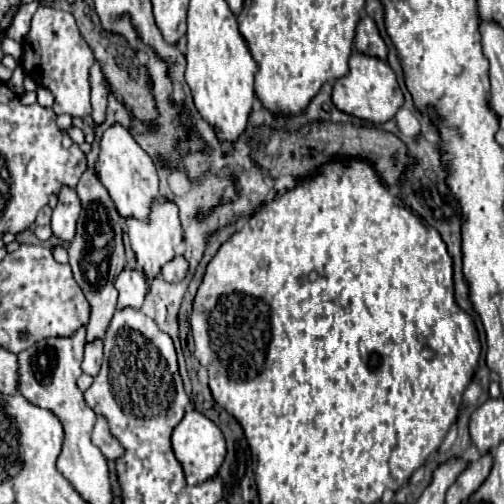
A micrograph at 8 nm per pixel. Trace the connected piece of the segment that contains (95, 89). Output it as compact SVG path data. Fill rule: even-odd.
M95 62L91 68L91 102L93 102L93 122L103 124L105 122L105 108L107 108L107 86L105 86L105 74Z

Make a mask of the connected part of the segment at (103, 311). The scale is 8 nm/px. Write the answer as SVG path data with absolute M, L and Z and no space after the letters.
M85 170L79 184L77 194L81 198L81 216L77 220L77 234L69 242L69 266L77 284L91 304L91 320L87 324L87 344L105 336L105 330L111 322L111 316L117 308L117 290L113 286L117 274L125 268L125 250L121 240L123 218L117 214L109 192L99 182L93 170Z

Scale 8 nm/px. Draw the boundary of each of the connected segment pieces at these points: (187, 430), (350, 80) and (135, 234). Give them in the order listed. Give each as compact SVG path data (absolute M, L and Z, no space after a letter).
M197 410L185 412L183 420L175 426L175 430L173 430L173 450L175 450L177 460L183 466L185 480L187 480L189 486L203 484L205 480L211 480L213 476L217 476L217 472L219 472L219 468L225 460L225 454L227 454L223 432L209 418L205 418Z
M353 52L351 60L349 60L349 74L339 78L333 86L333 104L341 112L351 114L355 118L361 118L361 120L367 120L373 124L385 124L403 106L403 92L397 84L395 72L389 68L387 62Z
M163 200L157 202L151 210L151 218L149 222L141 222L135 218L127 220L127 228L129 228L129 240L131 240L131 248L135 252L137 264L143 270L143 276L147 280L153 280L157 276L161 276L161 268L175 258L175 246L181 244L183 240L183 230L181 230L181 222L177 216L177 206L171 200Z

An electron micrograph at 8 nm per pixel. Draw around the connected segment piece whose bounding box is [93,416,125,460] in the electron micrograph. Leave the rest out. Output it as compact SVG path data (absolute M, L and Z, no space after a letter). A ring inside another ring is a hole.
M97 416L95 428L93 428L93 444L103 452L107 460L117 460L125 454L125 448L121 448L121 442L109 432L107 420L103 416Z

